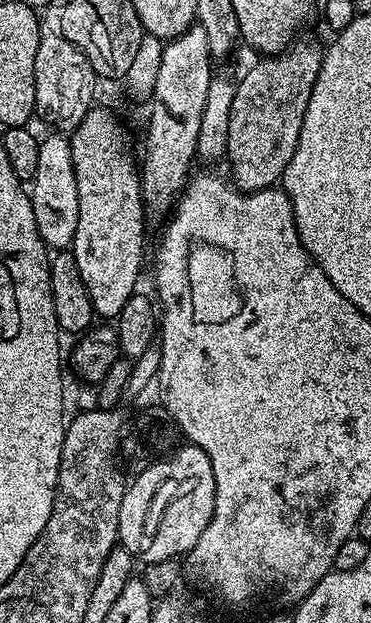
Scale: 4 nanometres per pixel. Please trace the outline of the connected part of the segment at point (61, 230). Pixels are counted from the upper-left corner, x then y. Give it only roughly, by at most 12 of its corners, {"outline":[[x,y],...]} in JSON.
{"outline":[[69,137],[40,140],[28,193],[49,249],[73,245],[79,193]]}

